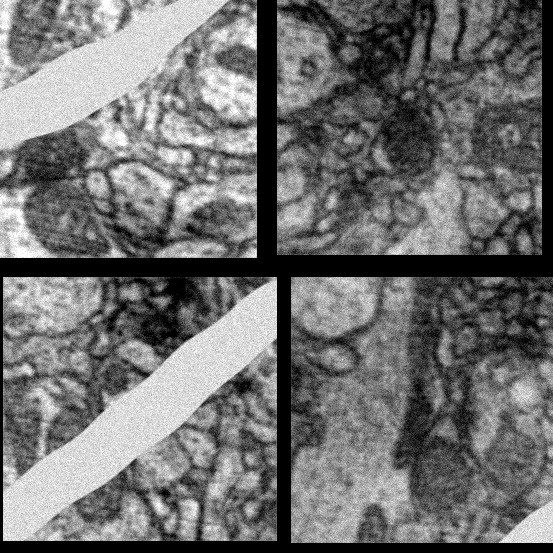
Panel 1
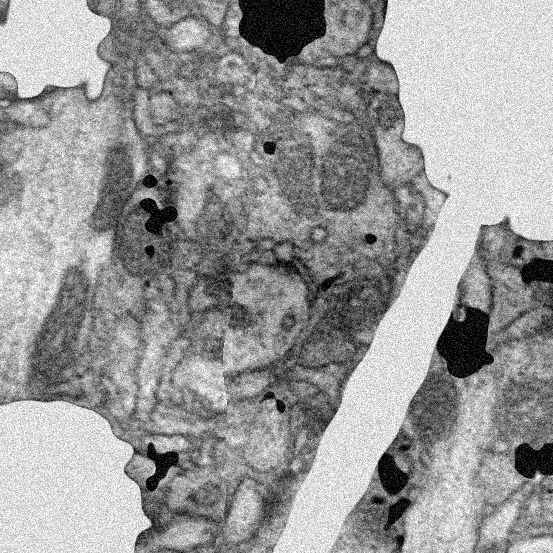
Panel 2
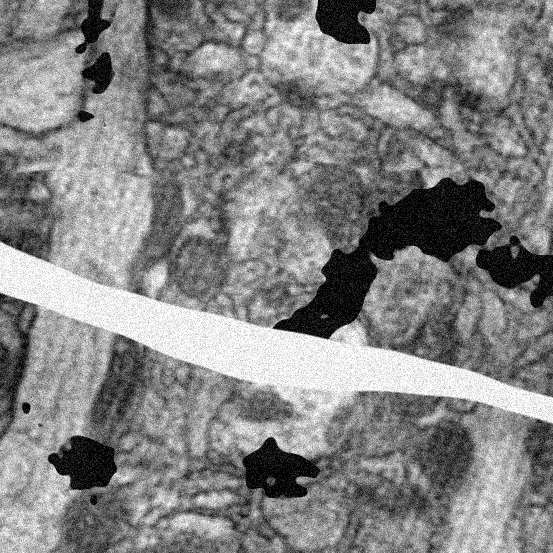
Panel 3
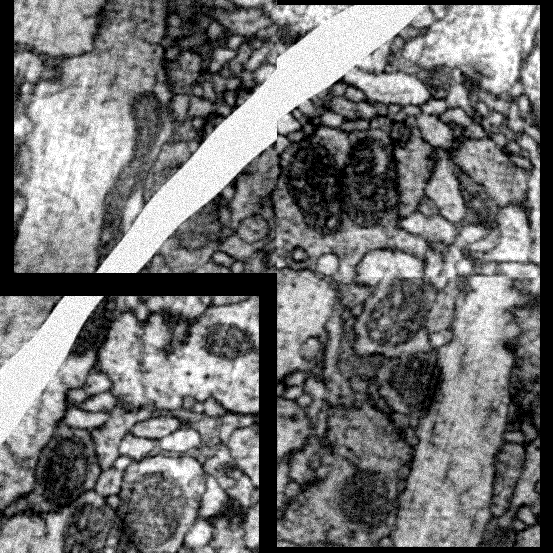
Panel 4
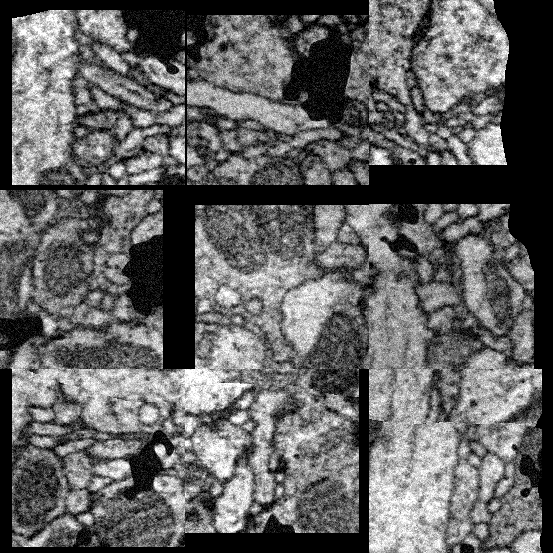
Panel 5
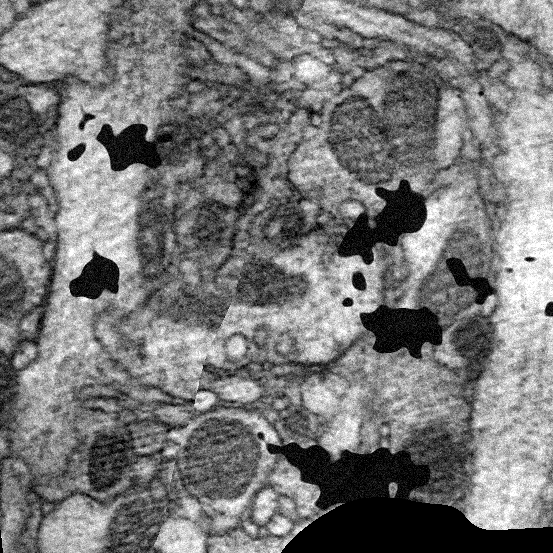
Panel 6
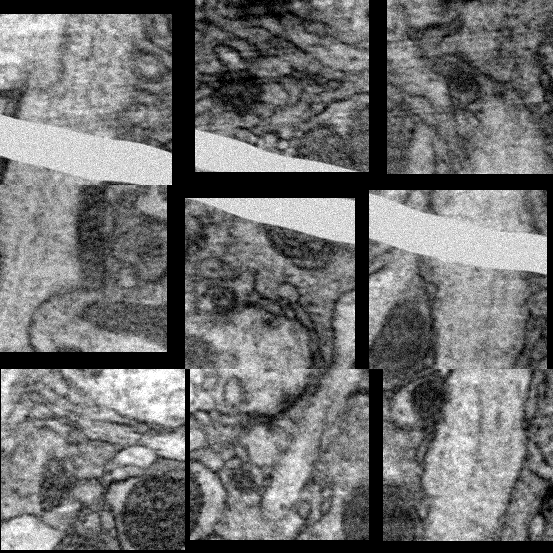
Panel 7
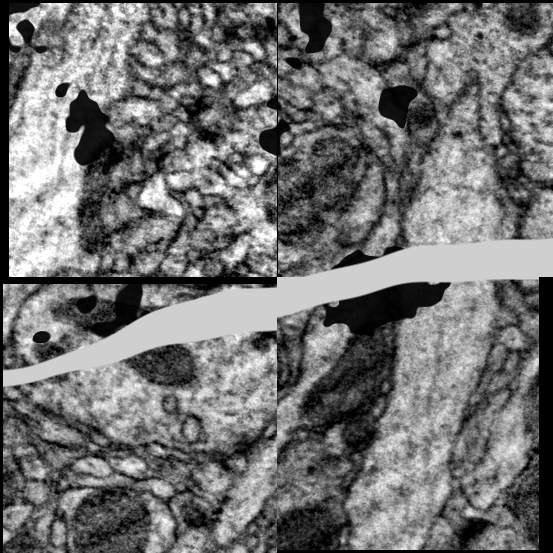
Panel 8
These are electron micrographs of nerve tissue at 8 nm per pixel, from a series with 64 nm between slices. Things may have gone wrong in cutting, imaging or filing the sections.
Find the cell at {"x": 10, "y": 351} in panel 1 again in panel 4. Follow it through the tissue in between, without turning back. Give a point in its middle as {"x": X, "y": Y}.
{"x": 353, "y": 111}

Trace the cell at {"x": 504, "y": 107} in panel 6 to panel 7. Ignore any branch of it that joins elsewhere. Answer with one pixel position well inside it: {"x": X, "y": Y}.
{"x": 467, "y": 123}

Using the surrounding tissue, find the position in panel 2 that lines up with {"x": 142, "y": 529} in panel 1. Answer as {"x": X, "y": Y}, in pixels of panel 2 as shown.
{"x": 388, "y": 220}

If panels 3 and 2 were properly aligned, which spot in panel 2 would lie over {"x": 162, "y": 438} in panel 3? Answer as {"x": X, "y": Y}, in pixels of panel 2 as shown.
{"x": 108, "y": 371}

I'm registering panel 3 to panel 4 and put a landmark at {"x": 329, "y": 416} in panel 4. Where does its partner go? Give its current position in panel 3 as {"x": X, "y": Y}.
{"x": 356, "y": 497}

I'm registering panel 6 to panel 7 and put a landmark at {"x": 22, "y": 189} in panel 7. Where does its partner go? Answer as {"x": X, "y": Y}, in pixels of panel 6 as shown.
{"x": 81, "y": 172}

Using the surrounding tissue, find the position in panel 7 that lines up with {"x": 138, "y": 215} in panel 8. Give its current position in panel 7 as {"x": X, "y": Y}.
{"x": 137, "y": 222}

